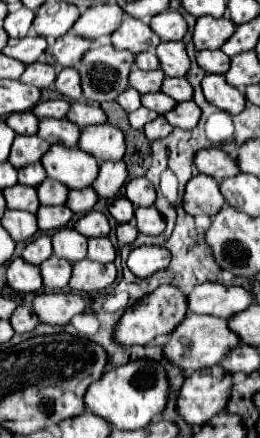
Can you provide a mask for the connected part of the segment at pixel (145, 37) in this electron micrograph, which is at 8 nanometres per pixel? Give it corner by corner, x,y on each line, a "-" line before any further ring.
125,17
123,23
119,25
119,29
111,35
111,43
117,49
125,49
125,51
131,51
137,55
141,51
155,51
155,47
161,43
161,39
143,21

